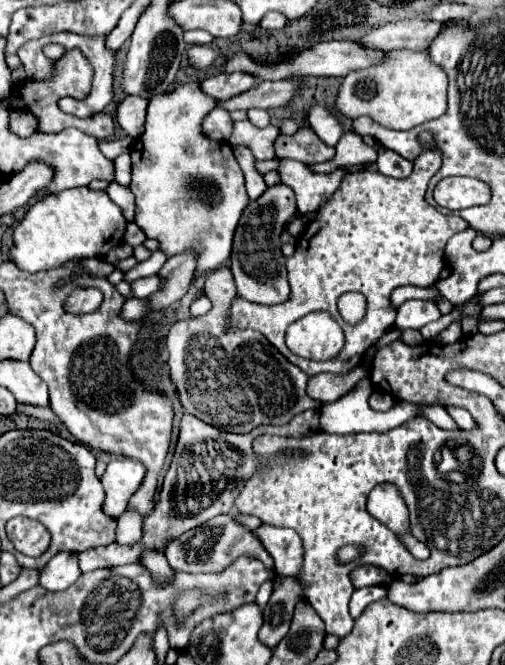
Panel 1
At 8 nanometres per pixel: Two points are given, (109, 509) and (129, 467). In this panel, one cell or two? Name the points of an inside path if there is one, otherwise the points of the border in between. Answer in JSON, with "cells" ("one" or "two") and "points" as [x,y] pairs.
{"cells":"one","points":[[114,485]]}

